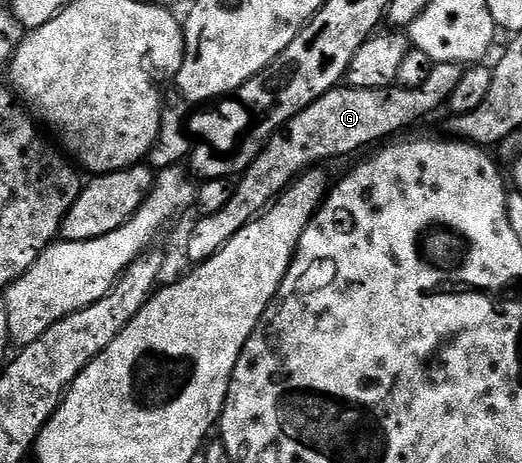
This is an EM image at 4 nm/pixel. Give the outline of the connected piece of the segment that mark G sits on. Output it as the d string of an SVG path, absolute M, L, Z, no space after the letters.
M435 63L432 72L428 72L428 80L424 80L424 84L416 84L416 88L404 88L397 84L380 90L335 88L324 96L320 96L312 104L308 104L308 108L301 110L291 122L286 123L271 137L262 151L251 160L250 167L242 171L240 177L233 183L228 204L224 204L220 212L203 214L197 219L199 222L191 228L190 235L186 238L186 254L191 258L191 263L206 262L213 254L220 252L220 248L224 248L224 244L232 240L237 230L254 221L295 178L322 164L325 158L342 158L345 154L356 153L361 146L373 147L383 140L393 139L401 135L398 134L401 130L406 130L413 122L420 121L425 114L430 114L441 106L443 109L449 103L462 71L463 67L456 63Z

